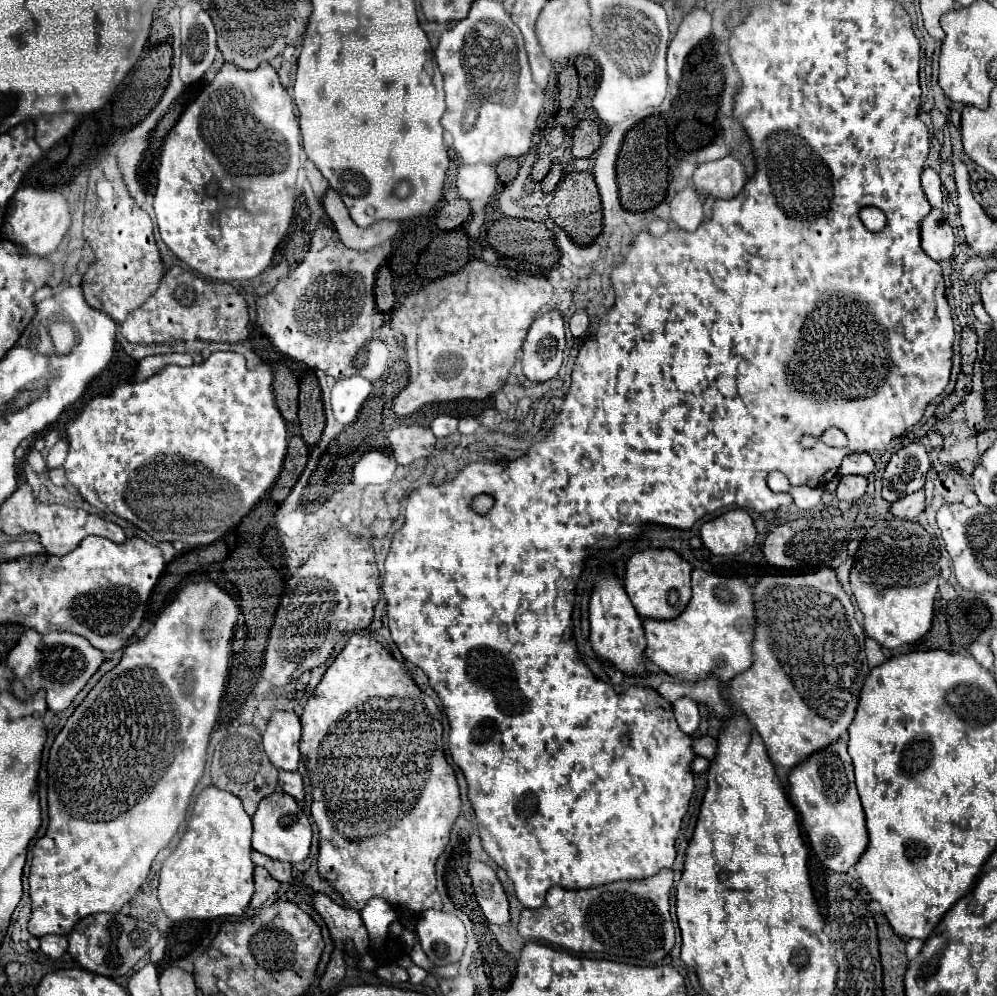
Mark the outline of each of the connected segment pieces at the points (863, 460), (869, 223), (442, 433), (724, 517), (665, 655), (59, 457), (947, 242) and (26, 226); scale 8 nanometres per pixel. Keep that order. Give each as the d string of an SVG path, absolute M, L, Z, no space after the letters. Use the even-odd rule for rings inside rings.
M852 453L840 465L840 475L864 475L868 477L874 471L874 461L868 453Z
M865 207L861 209L859 216L864 226L872 232L878 232L886 225L886 216L878 208Z
M438 415L438 417L432 421L432 431L434 431L434 435L436 435L438 439L452 435L456 429L458 429L458 419L454 419L454 417L450 417L450 415Z
M732 509L700 527L704 547L714 555L744 553L756 541L756 527L744 509Z
M704 569L692 571L692 599L686 605L684 613L670 621L660 619L644 619L644 635L646 635L646 651L644 655L656 663L662 671L670 673L676 679L690 679L698 681L704 679L708 673L716 673L722 681L730 681L734 675L746 671L752 665L750 641L754 633L754 605L750 585L742 577L722 577L716 573L708 573Z
M58 441L58 443L48 451L48 457L46 457L48 469L62 467L64 461L66 461L66 455L68 455L68 443L66 443L66 441Z
M932 209L922 221L922 249L934 261L946 261L954 253L954 229L938 209Z
M22 187L22 191L18 189L14 193L14 197L10 199L6 219L4 219L4 223L1 225L1 236L5 237L6 235L7 239L22 245L32 255L46 257L46 255L50 255L52 251L58 249L58 245L62 243L66 231L70 229L70 223L72 223L70 203L58 189ZM5 223L7 223L6 226ZM5 229L10 231L10 234L5 234Z

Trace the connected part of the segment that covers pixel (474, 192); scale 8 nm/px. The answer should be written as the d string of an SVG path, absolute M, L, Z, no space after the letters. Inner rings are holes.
M486 163L476 165L462 165L458 171L456 187L460 195L468 201L472 199L488 199L496 187L496 169Z

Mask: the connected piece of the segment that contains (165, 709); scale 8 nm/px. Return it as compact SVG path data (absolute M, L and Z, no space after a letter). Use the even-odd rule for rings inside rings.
M192 581L190 585L184 585L180 589L180 593L176 595L176 599L170 605L166 605L166 609L160 613L160 617L156 619L150 633L144 639L134 641L124 649L120 663L96 683L96 687L90 691L90 695L86 695L86 699L76 707L76 711L70 715L70 719L66 721L62 731L56 735L56 741L50 749L50 757L48 757L48 765L46 765L50 823L48 823L46 835L42 839L38 839L32 849L32 867L30 867L30 877L28 877L30 899L32 899L32 917L28 921L28 931L34 937L42 937L48 933L68 935L68 931L74 927L74 923L86 915L102 913L102 911L118 913L122 909L122 905L128 903L134 897L134 893L138 891L138 887L146 881L148 871L150 871L152 861L158 855L158 851L162 847L166 847L170 843L170 839L176 835L178 825L186 817L186 809L188 809L192 791L194 791L198 779L202 777L202 771L206 765L208 743L210 743L210 735L214 731L214 725L216 725L216 719L220 713L220 699L222 699L228 663L230 663L230 655L232 655L232 651L226 651L226 647L232 647L230 643L232 643L232 633L234 633L238 615L240 615L240 607L238 607L236 597L232 593L228 593L226 589L222 589L220 585L216 585L212 581Z

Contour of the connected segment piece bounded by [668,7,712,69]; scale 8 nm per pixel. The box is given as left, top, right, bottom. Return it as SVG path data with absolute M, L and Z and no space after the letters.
M692 9L684 15L674 39L668 45L668 69L682 69L690 49L710 35L712 15L706 9Z

